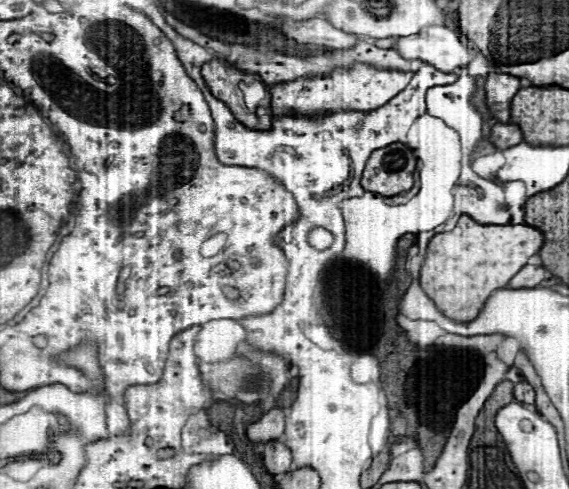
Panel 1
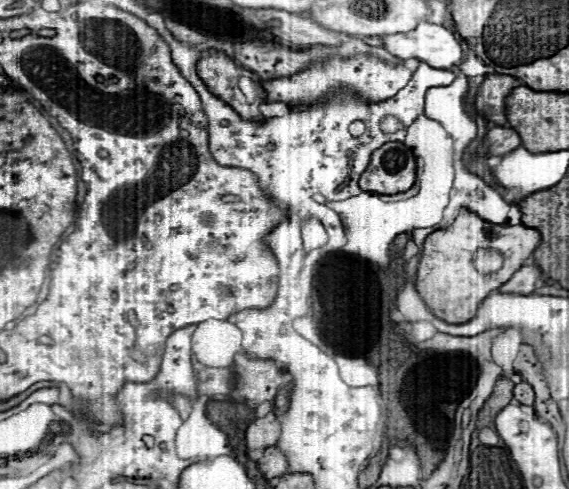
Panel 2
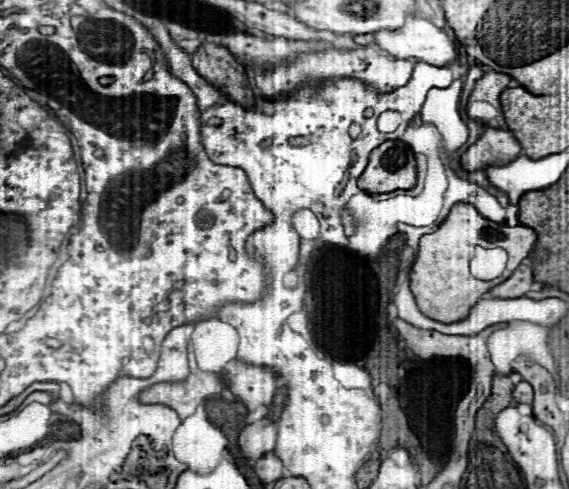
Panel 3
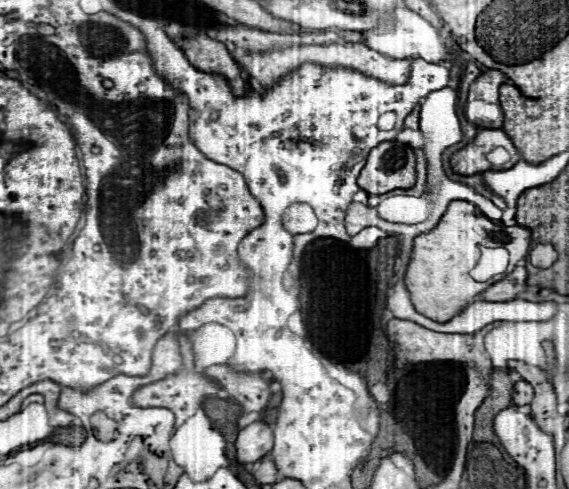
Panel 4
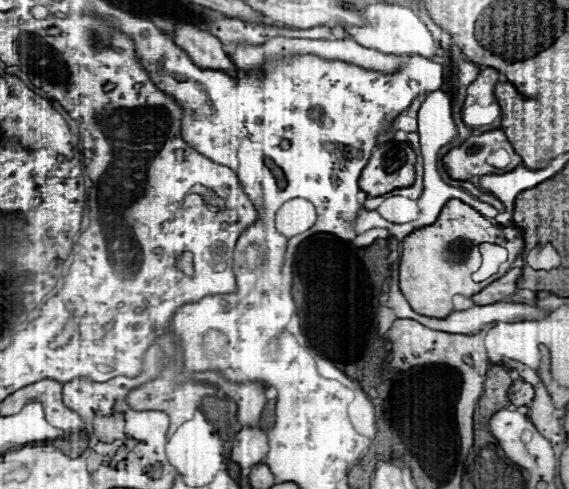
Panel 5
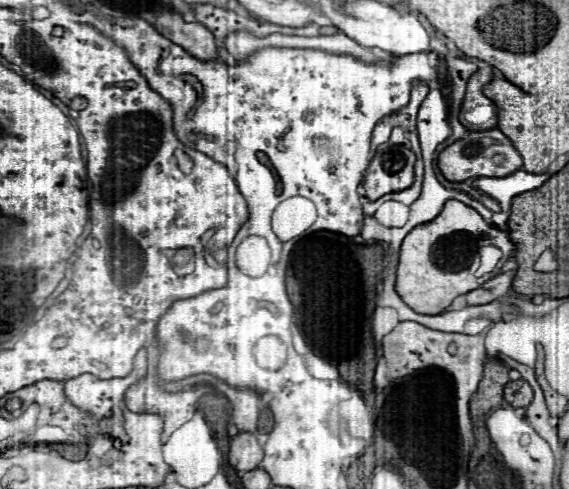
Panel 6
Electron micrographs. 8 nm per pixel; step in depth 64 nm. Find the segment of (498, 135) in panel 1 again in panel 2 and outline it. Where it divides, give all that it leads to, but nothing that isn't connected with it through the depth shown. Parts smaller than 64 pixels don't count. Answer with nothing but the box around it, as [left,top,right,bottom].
[480,126,522,156]

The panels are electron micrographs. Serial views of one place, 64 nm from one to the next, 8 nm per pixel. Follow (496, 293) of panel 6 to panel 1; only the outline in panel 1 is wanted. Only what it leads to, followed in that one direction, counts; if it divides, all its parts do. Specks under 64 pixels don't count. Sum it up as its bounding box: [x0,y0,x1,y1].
[508,264,552,288]

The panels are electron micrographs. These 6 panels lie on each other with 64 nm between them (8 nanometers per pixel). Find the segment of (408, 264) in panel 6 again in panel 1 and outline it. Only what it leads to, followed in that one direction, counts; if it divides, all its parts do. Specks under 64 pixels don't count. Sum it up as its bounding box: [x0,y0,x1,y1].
[420,216,544,322]

